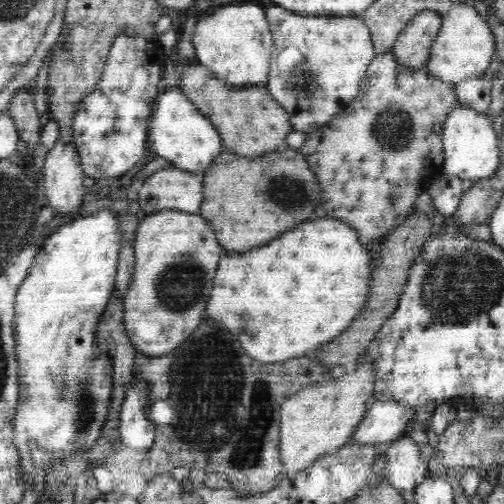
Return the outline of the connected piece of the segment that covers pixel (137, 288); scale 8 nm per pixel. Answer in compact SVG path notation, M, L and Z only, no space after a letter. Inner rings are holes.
M176 209L156 211L146 220L142 220L132 248L136 250L134 275L130 289L123 298L126 334L136 352L140 351L152 357L162 356L178 348L180 342L184 342L186 338L194 334L194 330L205 318L210 297L213 296L212 282L217 273L218 260L224 254L224 250L222 246L218 246L218 238L210 234L210 226L202 222L202 216L194 216Z

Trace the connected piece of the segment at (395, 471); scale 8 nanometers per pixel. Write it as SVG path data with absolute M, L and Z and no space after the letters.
M402 435L382 451L390 484L400 494L414 490L428 476L428 467L420 458L420 446L411 436Z

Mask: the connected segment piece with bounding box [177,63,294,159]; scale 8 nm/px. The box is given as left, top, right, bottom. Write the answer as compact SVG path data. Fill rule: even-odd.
M186 65L179 68L180 80L178 88L190 99L194 106L202 114L209 118L209 121L222 130L222 138L226 138L226 150L253 159L276 150L286 136L293 130L293 125L289 121L289 114L272 98L267 88L245 88L234 85L222 86L222 82L214 82L206 70L202 70L202 65Z

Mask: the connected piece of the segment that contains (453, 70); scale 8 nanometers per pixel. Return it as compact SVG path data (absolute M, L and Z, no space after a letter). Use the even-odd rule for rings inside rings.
M455 2L443 16L440 32L430 47L428 64L424 68L430 76L453 84L488 76L488 67L496 51L493 35L487 20L474 7Z

